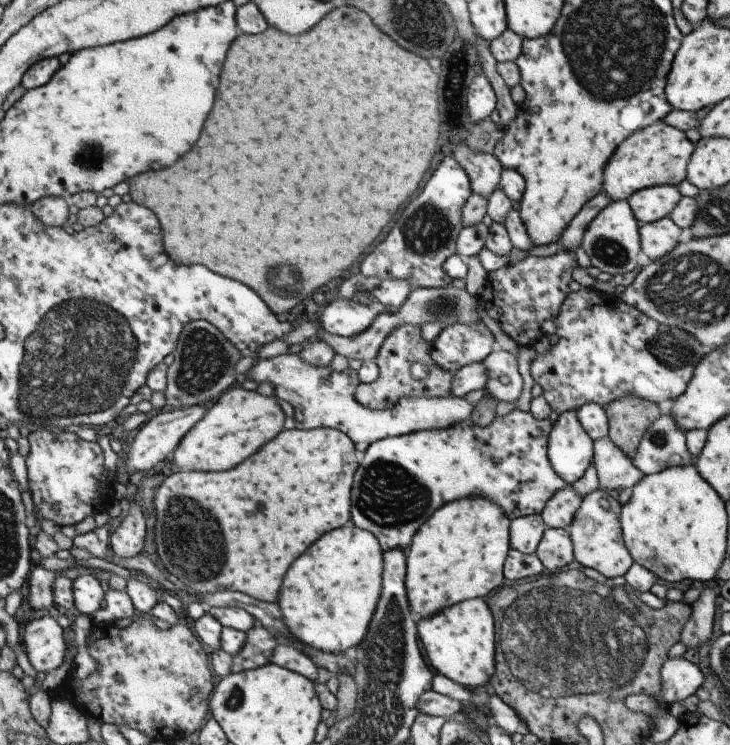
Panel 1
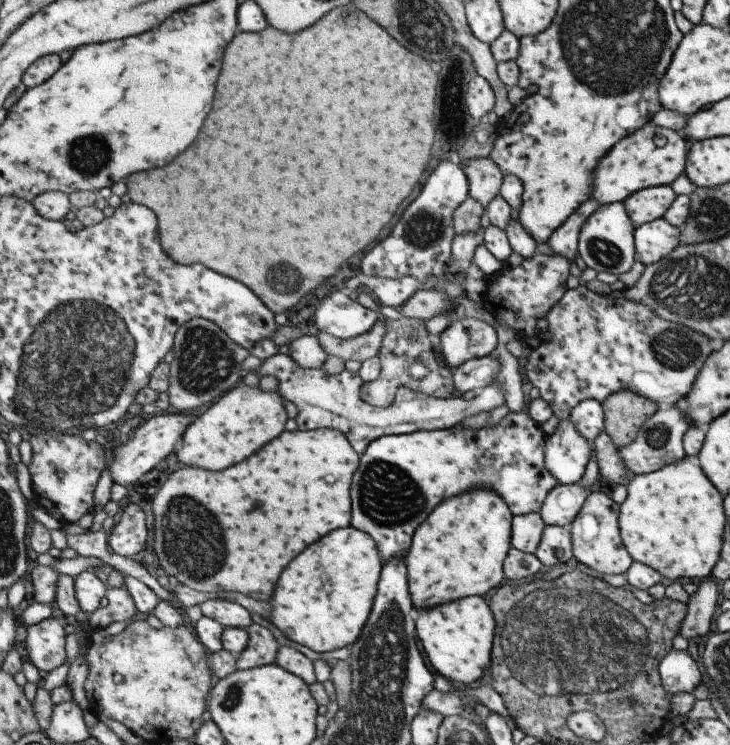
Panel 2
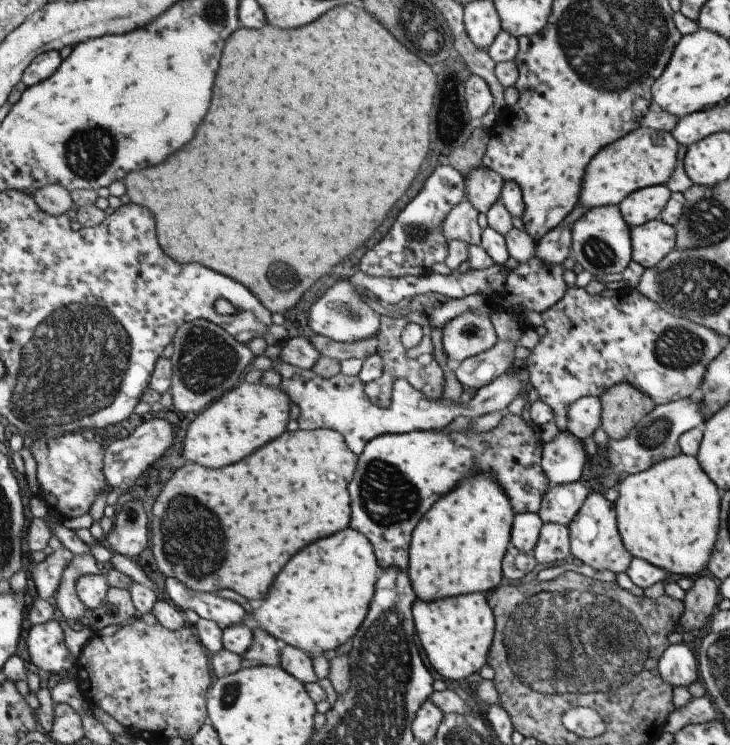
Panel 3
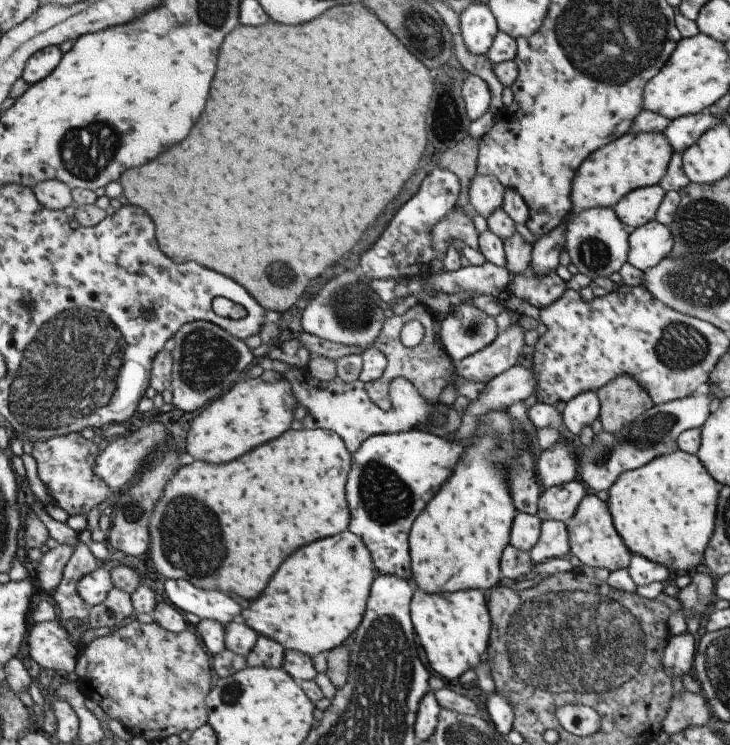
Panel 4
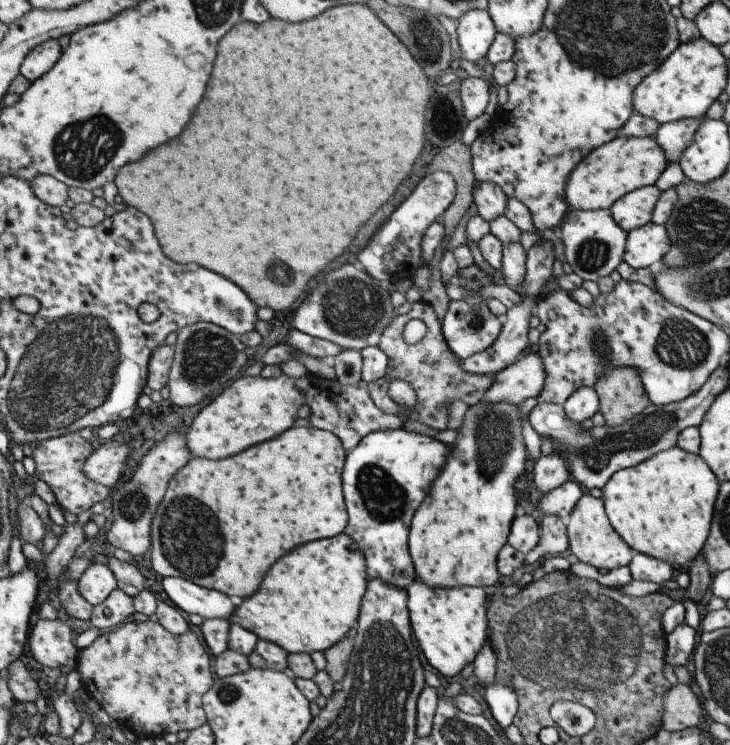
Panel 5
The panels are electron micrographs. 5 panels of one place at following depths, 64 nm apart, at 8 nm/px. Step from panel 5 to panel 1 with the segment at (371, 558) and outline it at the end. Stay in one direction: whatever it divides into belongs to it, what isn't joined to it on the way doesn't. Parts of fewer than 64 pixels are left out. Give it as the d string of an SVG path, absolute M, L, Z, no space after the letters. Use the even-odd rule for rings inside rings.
M514 409L505 416L496 417L489 425L484 427L473 424L468 417L463 420L463 422L458 422L455 426L449 426L449 428L423 430L405 436L378 440L377 443L371 444L367 449L359 470L354 476L354 488L352 491L352 503L354 506L351 510L351 523L357 525L359 528L373 532L375 536L382 541L382 548L386 553L387 551L395 550L395 548L408 550L415 534L417 534L417 530L427 522L429 516L433 516L443 504L449 504L456 500L465 500L465 498L487 498L487 500L492 500L495 501L495 504L499 504L499 506L505 510L507 516L511 517L511 520L524 516L542 514L547 503L549 503L558 492L561 492L563 488L567 488L567 486L571 486L567 480L563 480L563 477L559 476L559 472L555 470L555 466L551 464L549 437L555 425L556 424L551 423L549 419L537 420L530 411L524 412L523 410Z

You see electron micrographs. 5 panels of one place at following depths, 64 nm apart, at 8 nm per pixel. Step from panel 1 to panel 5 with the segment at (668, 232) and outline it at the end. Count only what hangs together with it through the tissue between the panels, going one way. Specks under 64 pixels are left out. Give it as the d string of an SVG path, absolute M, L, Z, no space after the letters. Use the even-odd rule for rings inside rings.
M654 222L634 228L627 235L629 238L624 261L634 269L647 268L654 262L661 261L672 243L664 225Z

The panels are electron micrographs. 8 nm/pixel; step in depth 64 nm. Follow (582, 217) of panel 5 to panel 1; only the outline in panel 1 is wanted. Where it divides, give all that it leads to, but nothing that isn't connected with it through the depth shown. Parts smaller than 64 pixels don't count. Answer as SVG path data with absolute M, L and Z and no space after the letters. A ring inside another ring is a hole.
M626 200L613 201L586 228L582 248L588 255L592 266L612 276L635 270L635 256L642 246L638 218Z

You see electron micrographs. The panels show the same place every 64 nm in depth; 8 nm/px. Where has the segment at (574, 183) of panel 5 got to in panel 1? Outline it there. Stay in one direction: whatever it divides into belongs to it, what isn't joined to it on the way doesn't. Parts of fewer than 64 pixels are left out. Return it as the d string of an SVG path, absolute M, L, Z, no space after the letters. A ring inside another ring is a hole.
M662 120L635 131L635 136L618 148L614 158L607 163L605 194L613 201L622 201L639 189L659 185L678 185L686 178L686 166L695 144L685 136L685 132L665 124Z

